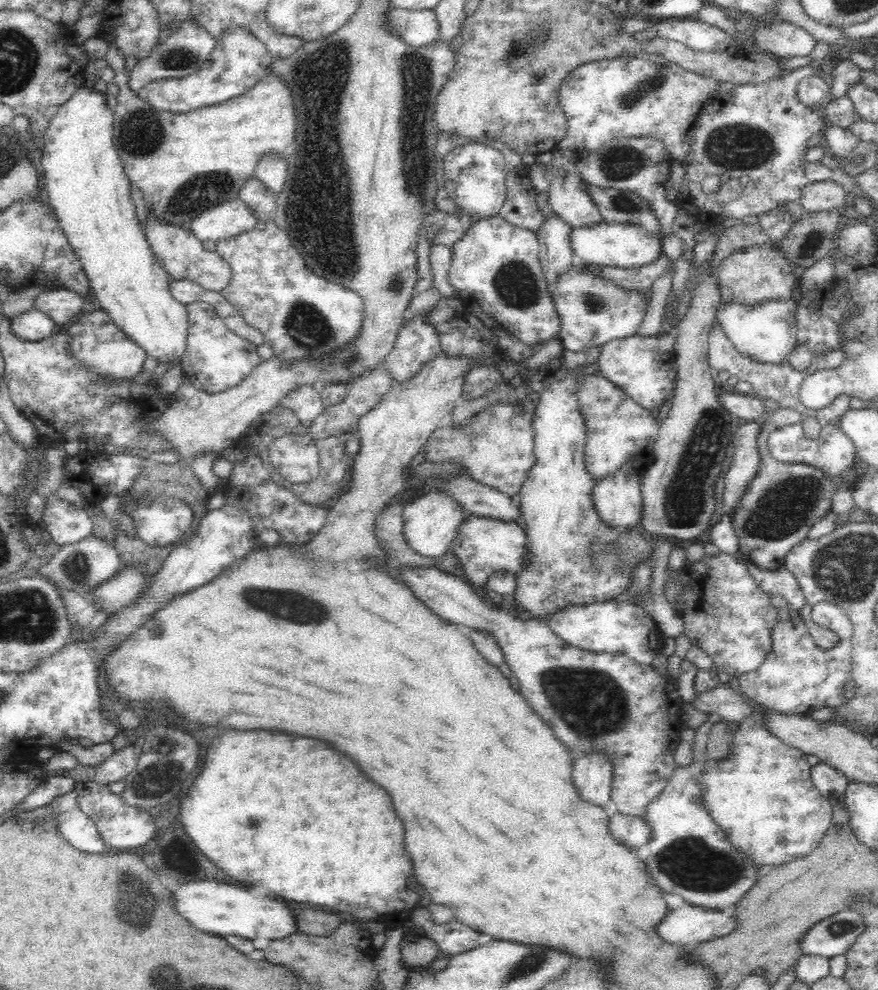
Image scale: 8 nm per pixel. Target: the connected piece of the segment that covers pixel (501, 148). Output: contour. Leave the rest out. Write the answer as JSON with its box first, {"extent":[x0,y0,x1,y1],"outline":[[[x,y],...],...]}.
{"extent":[491,141,544,232],"outline":[[[500,141],[491,142],[504,158],[508,177],[506,178],[507,195],[499,216],[522,229],[537,232],[544,223],[544,216],[538,210],[536,189],[528,178],[528,166],[522,162],[522,156]]]}

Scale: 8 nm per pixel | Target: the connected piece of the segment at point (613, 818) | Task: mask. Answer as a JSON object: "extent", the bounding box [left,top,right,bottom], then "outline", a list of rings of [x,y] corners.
{"extent":[605,802,652,848],"outline":[[[613,802],[608,803],[605,809],[610,815],[610,831],[622,843],[636,848],[648,844],[651,840],[652,823],[646,817],[622,814]]]}

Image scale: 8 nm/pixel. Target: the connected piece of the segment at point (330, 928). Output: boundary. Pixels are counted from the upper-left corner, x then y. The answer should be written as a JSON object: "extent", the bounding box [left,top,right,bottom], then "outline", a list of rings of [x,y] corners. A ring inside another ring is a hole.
{"extent":[289,901,342,936],"outline":[[[289,901],[294,909],[298,921],[298,932],[314,936],[328,936],[336,932],[336,928],[342,924],[342,918],[338,912],[322,908],[315,904]]]}

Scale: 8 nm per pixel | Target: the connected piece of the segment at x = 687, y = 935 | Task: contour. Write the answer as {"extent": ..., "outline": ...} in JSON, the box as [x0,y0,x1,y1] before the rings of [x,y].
{"extent":[657,903,738,946],"outline":[[[685,903],[678,910],[668,912],[657,932],[672,943],[691,946],[729,935],[736,928],[738,916],[730,909],[705,909],[696,904]]]}

